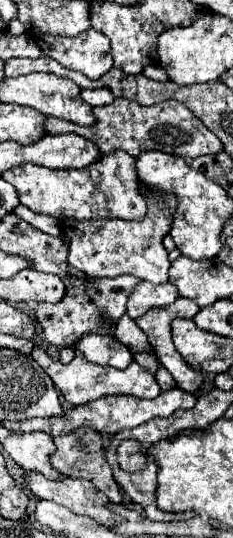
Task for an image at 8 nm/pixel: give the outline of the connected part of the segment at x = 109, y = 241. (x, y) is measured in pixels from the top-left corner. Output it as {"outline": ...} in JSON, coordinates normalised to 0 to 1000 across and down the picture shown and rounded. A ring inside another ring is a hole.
{"outline":[[[597,340],[597,359],[622,370],[631,400],[605,411],[528,411],[528,407],[391,407],[391,411],[279,411],[270,433],[296,444],[296,489],[373,507],[382,515],[502,515],[502,511],[579,511],[639,526],[725,522],[725,481],[700,459],[700,441],[734,426],[742,396],[768,377],[760,362],[734,355],[665,355],[622,340]]]}

